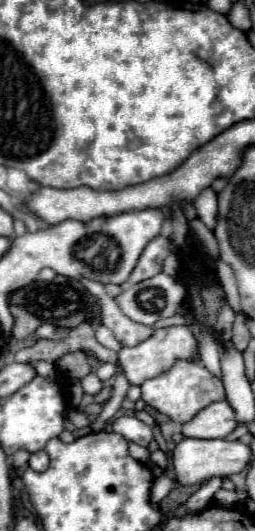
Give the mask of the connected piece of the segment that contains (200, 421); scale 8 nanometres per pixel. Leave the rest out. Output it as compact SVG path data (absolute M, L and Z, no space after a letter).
M218 401L202 409L190 423L182 425L184 437L224 439L238 427L236 413L228 401Z

